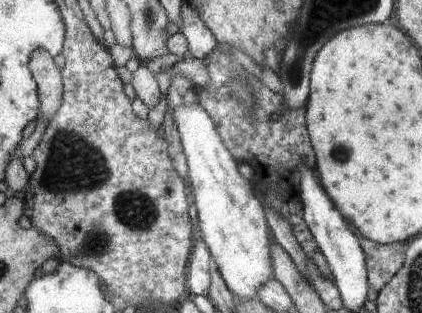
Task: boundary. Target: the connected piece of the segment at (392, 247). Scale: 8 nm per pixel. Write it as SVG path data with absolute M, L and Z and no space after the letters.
M358 235L358 239L366 256L368 285L372 293L379 293L403 266L406 246L400 242L377 244L363 235Z

